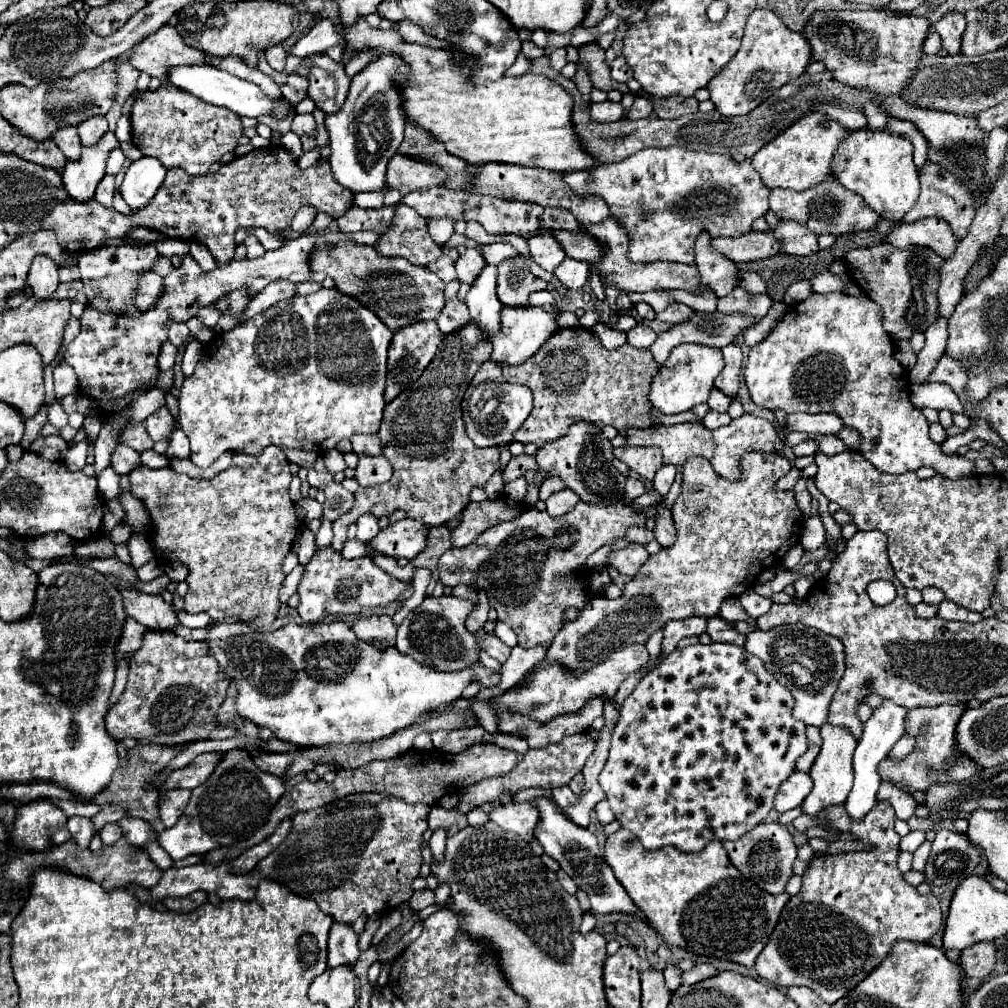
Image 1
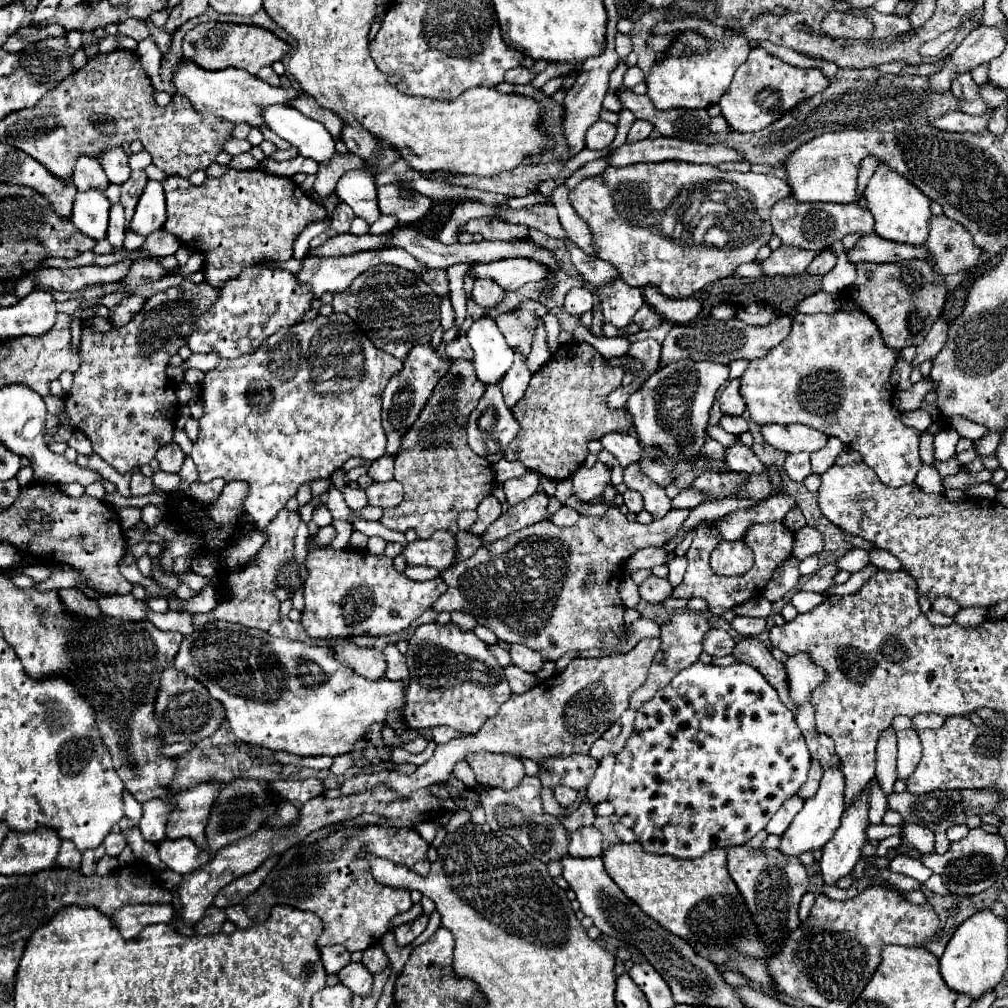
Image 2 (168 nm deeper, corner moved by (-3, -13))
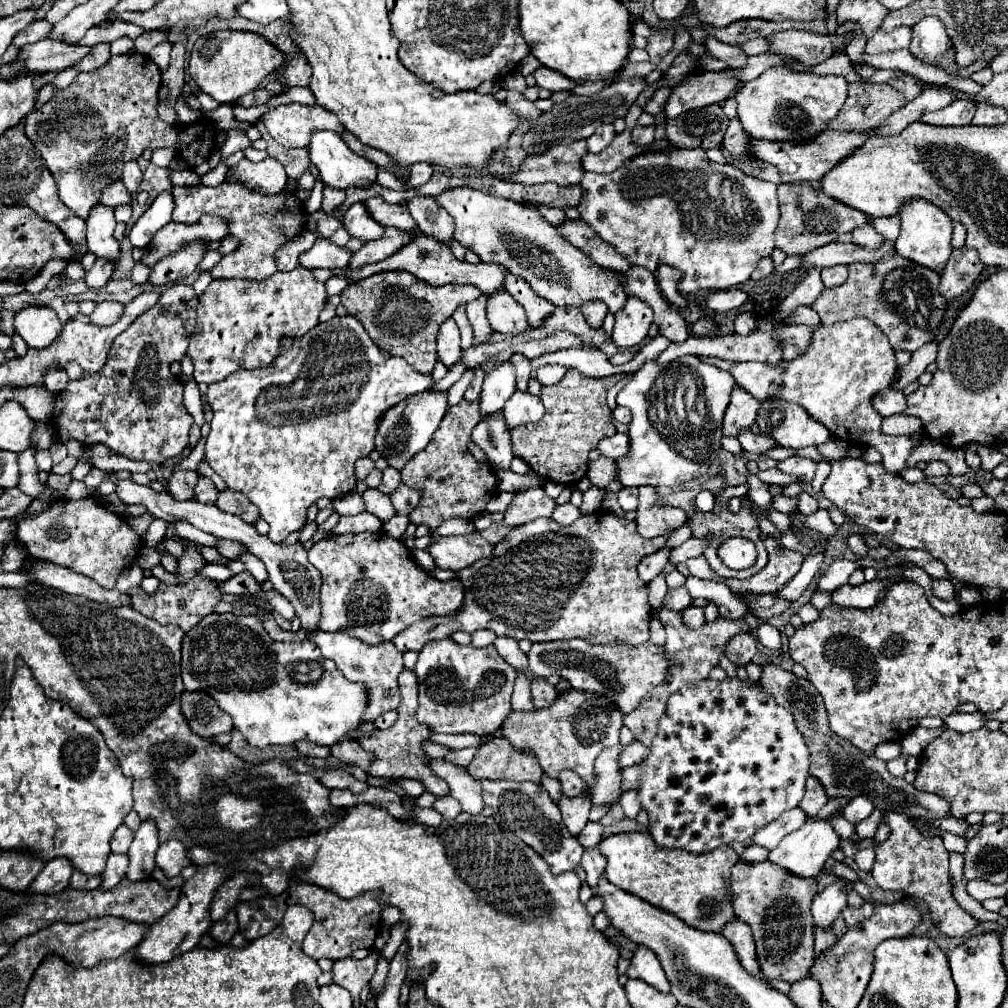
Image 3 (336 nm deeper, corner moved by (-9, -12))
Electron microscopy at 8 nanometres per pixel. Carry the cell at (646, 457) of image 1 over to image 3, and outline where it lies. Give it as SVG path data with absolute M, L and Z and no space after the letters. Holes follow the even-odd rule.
M640 486L640 498L642 502L648 500L648 516L636 516L638 534L642 538L654 538L670 528L680 528L688 518L680 508L660 506L660 494L654 486Z

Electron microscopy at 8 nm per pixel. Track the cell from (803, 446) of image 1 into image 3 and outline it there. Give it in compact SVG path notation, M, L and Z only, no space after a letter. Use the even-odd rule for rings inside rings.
M792 456L792 458L786 458L782 462L778 462L778 468L786 474L794 474L794 476L802 476L806 484L812 482L814 474L816 474L816 468L818 468L818 462L816 460L810 460L810 458L800 458L800 456Z

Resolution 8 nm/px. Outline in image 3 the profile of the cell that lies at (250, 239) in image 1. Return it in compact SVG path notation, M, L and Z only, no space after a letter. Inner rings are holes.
M302 266L290 270L290 272L276 272L272 278L266 278L262 282L256 280L212 280L206 292L200 296L198 304L198 318L196 318L196 330L192 334L188 356L194 362L194 378L196 382L220 382L228 374L240 370L240 368L264 368L268 366L280 352L280 340L284 336L302 336L310 328L318 324L318 314L326 304L326 288L324 282L318 282L310 270L304 270Z

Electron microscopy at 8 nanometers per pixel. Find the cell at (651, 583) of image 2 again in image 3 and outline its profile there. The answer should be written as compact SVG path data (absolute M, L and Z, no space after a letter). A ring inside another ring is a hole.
M680 586L680 588L670 588L668 594L666 594L666 598L664 598L664 608L680 612L680 610L688 608L690 602L692 602L692 598L690 598L690 594L688 594L688 590L686 590L684 586Z

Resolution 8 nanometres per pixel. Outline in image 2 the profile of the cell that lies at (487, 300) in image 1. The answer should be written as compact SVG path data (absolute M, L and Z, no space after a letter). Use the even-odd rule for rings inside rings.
M482 317L468 331L470 347L474 349L474 369L484 385L496 385L506 375L514 361L514 351L506 347L496 321Z

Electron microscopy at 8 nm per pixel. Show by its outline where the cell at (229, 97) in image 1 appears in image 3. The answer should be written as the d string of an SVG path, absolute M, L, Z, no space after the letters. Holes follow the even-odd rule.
M332 130L312 132L308 152L326 186L346 190L348 186L366 186L376 182L376 166L354 154Z

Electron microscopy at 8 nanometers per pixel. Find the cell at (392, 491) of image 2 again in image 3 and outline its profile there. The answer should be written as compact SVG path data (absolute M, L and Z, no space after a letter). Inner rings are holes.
M400 484L400 486L392 492L390 500L392 500L392 506L396 508L396 514L404 514L404 516L406 516L406 514L410 514L412 508L418 506L420 494L418 494L416 490L408 488L406 484Z

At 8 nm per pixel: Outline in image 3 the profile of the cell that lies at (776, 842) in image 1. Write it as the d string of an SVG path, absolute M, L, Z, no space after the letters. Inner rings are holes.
M738 860L736 866L732 866L730 890L736 916L752 928L764 978L796 982L808 976L814 958L810 904L818 892L816 878L796 878L796 874L778 870L778 866L772 866L772 862L766 860L758 864Z

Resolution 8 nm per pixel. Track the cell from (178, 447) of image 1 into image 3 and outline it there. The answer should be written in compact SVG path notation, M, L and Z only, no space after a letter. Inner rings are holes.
M198 478L198 482L196 482L196 486L194 486L194 498L198 500L198 502L208 502L208 504L214 504L214 500L216 500L216 486L214 486L214 482L210 480L210 478Z

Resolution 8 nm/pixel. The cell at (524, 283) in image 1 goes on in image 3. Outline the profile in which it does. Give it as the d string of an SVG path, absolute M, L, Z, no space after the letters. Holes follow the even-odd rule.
M516 352L512 354L512 364L516 368L516 388L518 390L526 390L528 388L528 380L530 380L530 372L532 372L532 366L530 366L530 360Z

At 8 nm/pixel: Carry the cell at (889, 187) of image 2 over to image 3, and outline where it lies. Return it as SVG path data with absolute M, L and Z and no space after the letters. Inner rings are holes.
M916 198L900 206L900 234L894 244L900 256L918 262L922 266L928 266L934 272L940 272L946 266L946 260L952 250L950 238L952 238L952 220L938 206L932 206L932 202L924 198Z

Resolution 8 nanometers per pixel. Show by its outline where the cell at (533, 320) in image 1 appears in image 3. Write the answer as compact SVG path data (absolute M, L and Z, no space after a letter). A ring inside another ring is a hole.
M516 390L504 406L504 418L510 428L536 422L542 418L542 414L544 414L544 406L540 398L532 396L530 392L522 392L522 390Z

